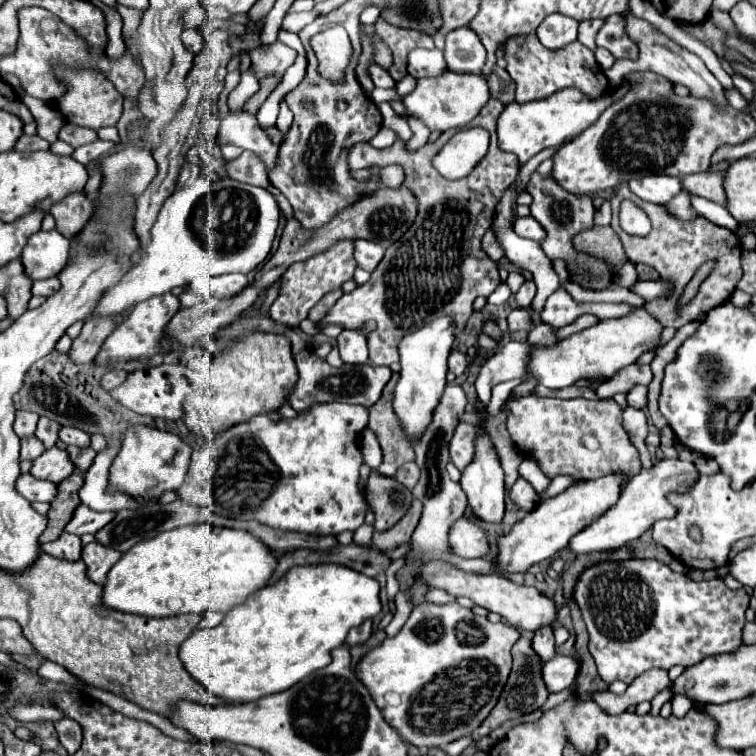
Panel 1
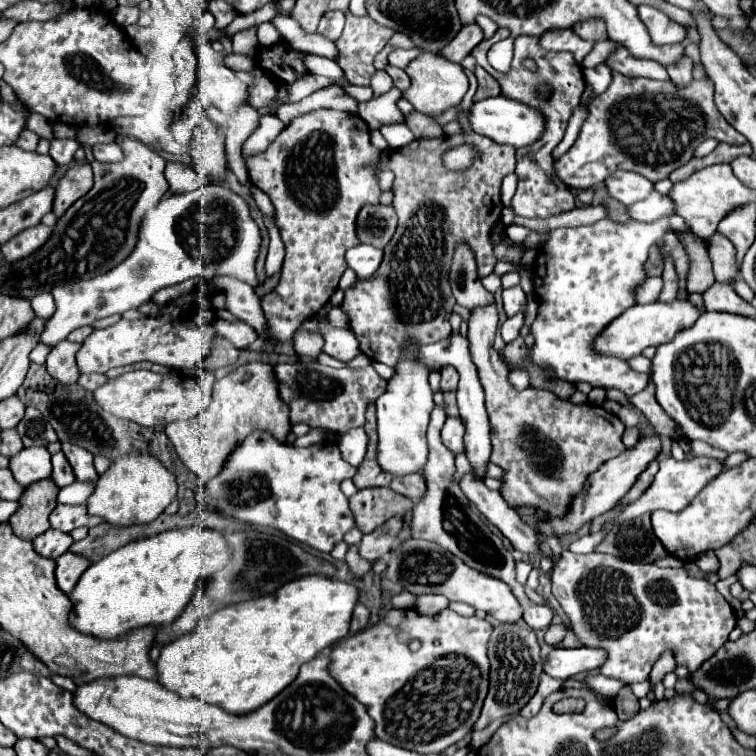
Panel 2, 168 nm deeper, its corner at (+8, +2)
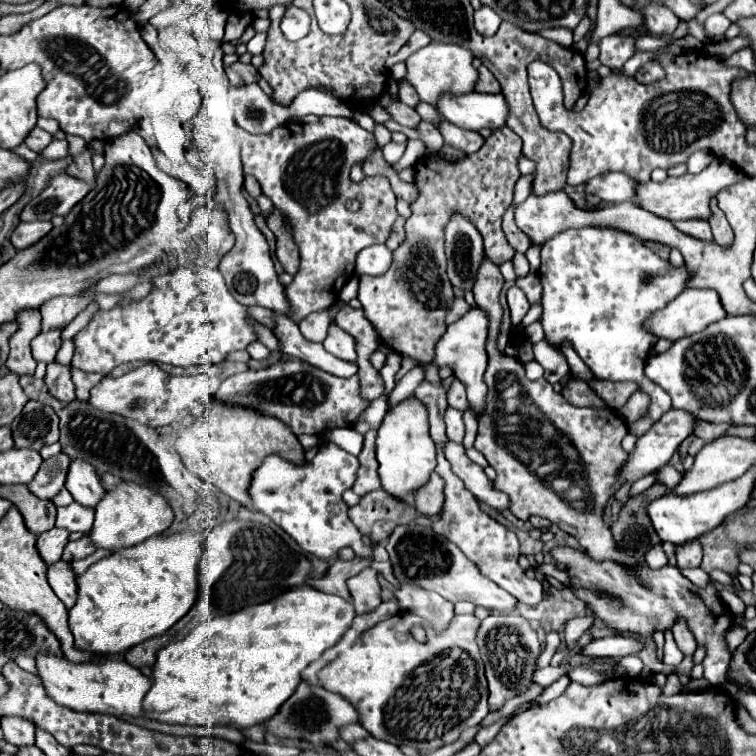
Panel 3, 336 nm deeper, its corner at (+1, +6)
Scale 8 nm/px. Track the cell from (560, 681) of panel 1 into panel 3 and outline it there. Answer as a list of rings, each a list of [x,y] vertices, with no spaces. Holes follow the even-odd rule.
[[[607,636],[607,638],[595,638],[587,646],[583,646],[579,654],[591,656],[591,658],[617,658],[619,660],[627,654],[633,654],[633,652],[641,650],[641,648],[643,648],[643,644],[633,640],[633,638]]]

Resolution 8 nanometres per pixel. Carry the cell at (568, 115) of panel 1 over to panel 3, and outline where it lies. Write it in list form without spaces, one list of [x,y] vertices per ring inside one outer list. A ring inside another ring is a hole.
[[[469,92],[463,96],[441,96],[437,110],[445,120],[465,130],[497,130],[507,126],[507,100],[503,94]]]

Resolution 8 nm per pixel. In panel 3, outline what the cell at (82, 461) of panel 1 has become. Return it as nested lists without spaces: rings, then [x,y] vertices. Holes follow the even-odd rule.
[[[57,454],[47,458],[41,464],[41,470],[37,476],[29,482],[31,492],[39,498],[53,498],[63,486],[65,486],[65,476],[69,470],[69,456],[67,454]]]

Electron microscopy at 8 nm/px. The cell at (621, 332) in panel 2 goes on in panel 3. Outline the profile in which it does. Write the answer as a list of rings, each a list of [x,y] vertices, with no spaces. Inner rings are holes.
[[[683,290],[679,298],[671,300],[671,304],[667,304],[667,308],[661,308],[659,312],[653,312],[647,318],[645,328],[657,336],[657,338],[667,338],[667,340],[679,340],[683,336],[691,336],[697,332],[703,332],[711,322],[717,322],[721,318],[725,318],[725,310],[719,304],[719,296],[713,290]]]

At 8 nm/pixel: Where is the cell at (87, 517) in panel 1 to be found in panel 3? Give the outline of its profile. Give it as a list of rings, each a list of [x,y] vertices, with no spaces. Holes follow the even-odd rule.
[[[73,502],[65,508],[57,508],[57,528],[65,528],[69,532],[91,532],[93,528],[93,510],[83,508],[79,502]]]

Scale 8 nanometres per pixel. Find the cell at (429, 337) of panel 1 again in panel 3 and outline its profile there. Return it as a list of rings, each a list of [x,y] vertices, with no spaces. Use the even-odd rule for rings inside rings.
[[[409,396],[387,410],[377,434],[377,460],[383,490],[397,498],[407,498],[415,488],[429,480],[429,474],[437,466],[435,442],[429,436],[427,406],[419,398]]]

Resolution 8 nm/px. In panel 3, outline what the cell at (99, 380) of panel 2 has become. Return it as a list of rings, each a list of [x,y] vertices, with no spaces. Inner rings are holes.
[[[73,368],[73,384],[77,386],[77,398],[79,400],[87,400],[89,396],[89,390],[99,384],[99,374],[89,374],[89,372],[83,372],[83,370],[77,370]]]

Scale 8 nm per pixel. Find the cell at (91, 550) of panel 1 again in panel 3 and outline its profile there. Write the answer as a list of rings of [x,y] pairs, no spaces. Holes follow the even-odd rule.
[[[59,560],[59,562],[51,564],[49,572],[47,572],[47,578],[49,578],[49,586],[59,596],[59,600],[67,608],[71,608],[77,600],[77,576],[71,568],[71,562]]]

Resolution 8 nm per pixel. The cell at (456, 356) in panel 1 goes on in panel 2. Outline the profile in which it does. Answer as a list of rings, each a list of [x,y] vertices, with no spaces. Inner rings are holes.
[[[446,366],[440,370],[440,374],[442,374],[442,392],[454,392],[456,384],[458,384],[456,370],[452,366]]]

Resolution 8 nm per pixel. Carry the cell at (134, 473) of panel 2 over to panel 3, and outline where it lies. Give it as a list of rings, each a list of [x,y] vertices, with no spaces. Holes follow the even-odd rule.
[[[121,480],[121,484],[109,490],[95,506],[95,524],[91,530],[91,540],[97,548],[109,548],[117,552],[121,548],[135,546],[153,534],[161,534],[169,528],[171,522],[173,510],[165,496],[159,496],[159,492],[155,492],[153,488]]]

